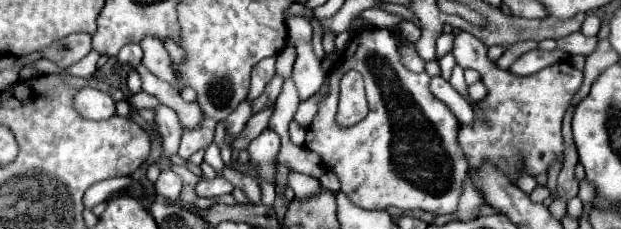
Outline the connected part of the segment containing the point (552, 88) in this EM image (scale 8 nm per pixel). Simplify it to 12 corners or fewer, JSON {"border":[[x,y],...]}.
{"border":[[460,31],[456,63],[488,89],[458,143],[514,183],[562,155],[582,83],[570,63],[518,77]]}

